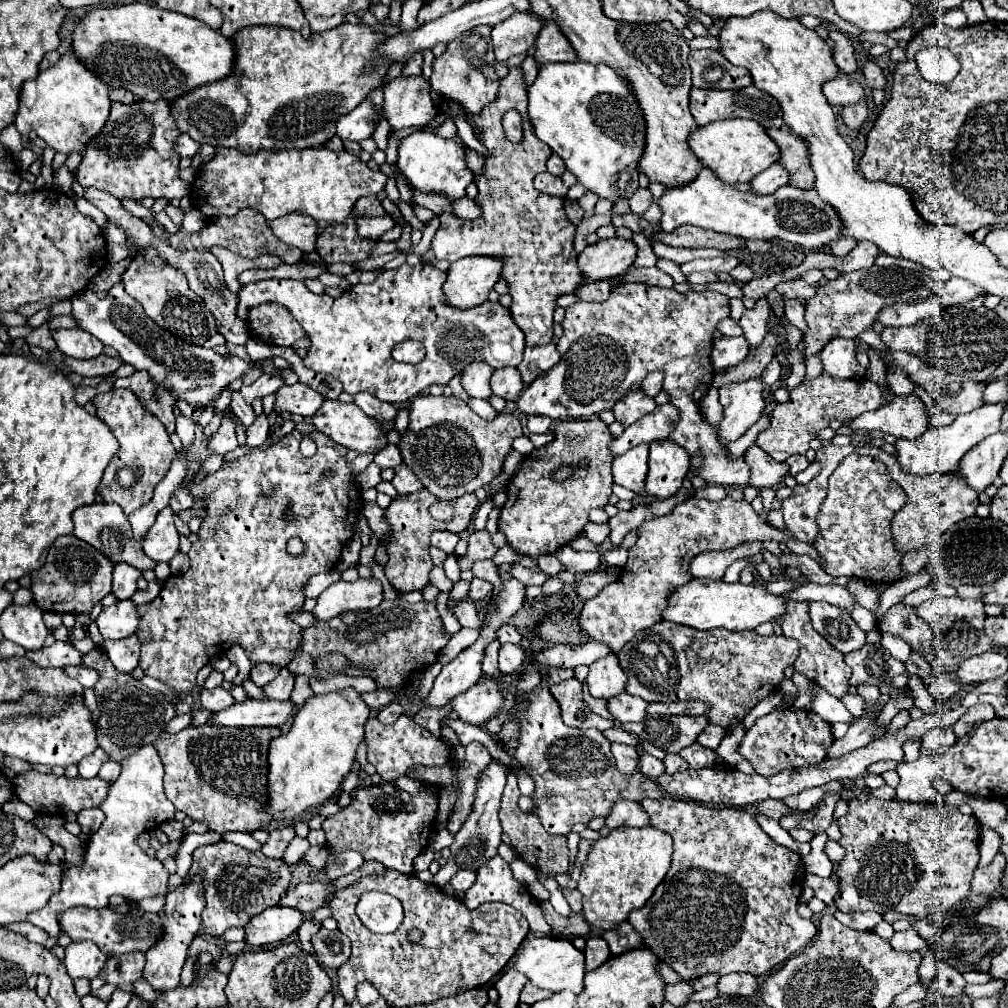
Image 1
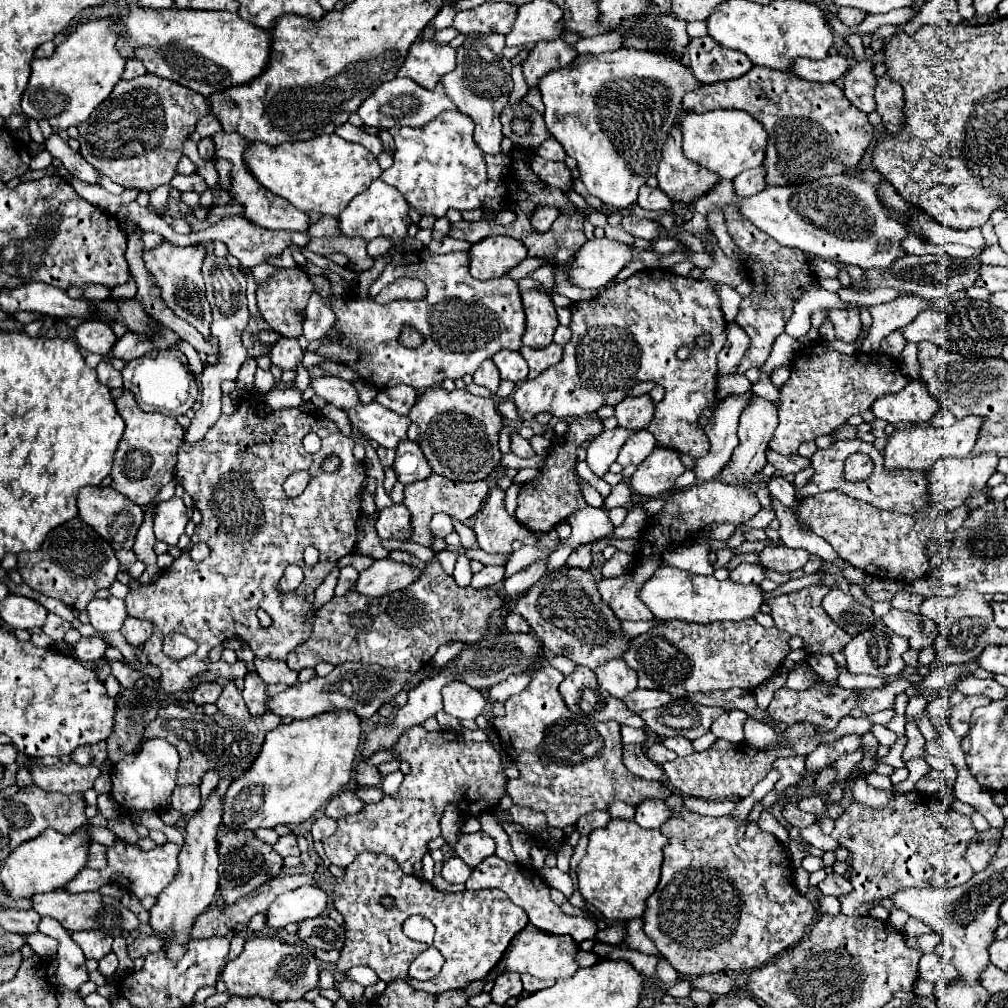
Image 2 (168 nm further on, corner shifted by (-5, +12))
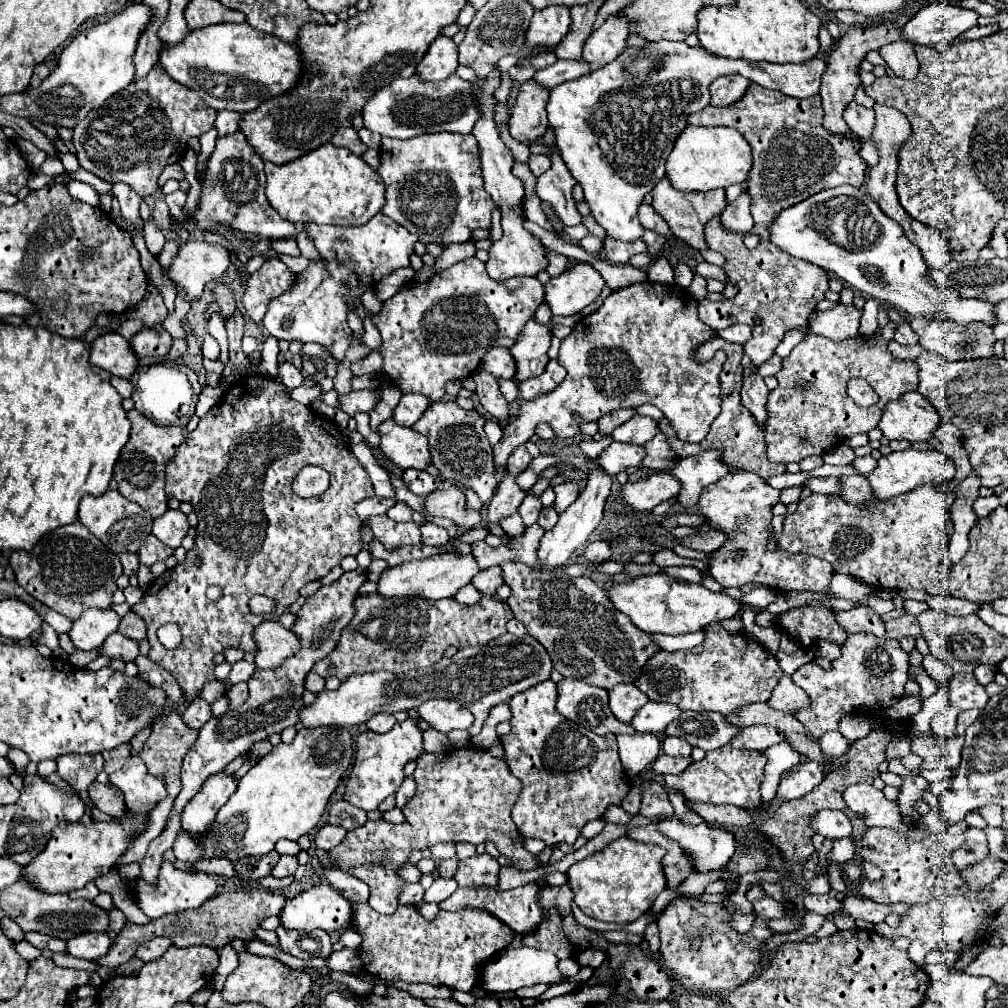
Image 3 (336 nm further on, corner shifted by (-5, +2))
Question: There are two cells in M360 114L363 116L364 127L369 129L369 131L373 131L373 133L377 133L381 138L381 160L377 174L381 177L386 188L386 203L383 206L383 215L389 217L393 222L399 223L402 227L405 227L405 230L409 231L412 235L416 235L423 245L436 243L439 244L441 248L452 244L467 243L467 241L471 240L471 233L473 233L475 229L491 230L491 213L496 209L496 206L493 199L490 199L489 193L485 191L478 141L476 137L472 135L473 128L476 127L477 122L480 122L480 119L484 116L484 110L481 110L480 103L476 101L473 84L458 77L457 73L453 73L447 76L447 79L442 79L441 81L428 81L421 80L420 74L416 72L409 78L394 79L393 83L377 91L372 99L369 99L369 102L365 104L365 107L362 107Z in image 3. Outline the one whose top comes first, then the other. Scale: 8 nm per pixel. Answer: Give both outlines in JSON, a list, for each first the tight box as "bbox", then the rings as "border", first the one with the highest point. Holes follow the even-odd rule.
[{"bbox":[362,72,484,139],"border":[[[418,72],[409,78],[394,79],[373,95],[362,107],[363,125],[380,138],[412,139],[418,135],[440,134],[440,132],[460,135],[472,134],[477,122],[484,116],[480,103],[476,101],[473,84],[457,76],[447,76],[441,81],[421,80]]]},{"bbox":[377,132,496,248],"border":[[[440,132],[405,140],[382,137],[380,155],[377,174],[386,188],[386,203],[382,213],[416,235],[423,245],[436,243],[444,248],[452,244],[463,244],[471,240],[471,233],[475,229],[491,230],[491,213],[496,206],[485,191],[480,150],[474,135]]]}]

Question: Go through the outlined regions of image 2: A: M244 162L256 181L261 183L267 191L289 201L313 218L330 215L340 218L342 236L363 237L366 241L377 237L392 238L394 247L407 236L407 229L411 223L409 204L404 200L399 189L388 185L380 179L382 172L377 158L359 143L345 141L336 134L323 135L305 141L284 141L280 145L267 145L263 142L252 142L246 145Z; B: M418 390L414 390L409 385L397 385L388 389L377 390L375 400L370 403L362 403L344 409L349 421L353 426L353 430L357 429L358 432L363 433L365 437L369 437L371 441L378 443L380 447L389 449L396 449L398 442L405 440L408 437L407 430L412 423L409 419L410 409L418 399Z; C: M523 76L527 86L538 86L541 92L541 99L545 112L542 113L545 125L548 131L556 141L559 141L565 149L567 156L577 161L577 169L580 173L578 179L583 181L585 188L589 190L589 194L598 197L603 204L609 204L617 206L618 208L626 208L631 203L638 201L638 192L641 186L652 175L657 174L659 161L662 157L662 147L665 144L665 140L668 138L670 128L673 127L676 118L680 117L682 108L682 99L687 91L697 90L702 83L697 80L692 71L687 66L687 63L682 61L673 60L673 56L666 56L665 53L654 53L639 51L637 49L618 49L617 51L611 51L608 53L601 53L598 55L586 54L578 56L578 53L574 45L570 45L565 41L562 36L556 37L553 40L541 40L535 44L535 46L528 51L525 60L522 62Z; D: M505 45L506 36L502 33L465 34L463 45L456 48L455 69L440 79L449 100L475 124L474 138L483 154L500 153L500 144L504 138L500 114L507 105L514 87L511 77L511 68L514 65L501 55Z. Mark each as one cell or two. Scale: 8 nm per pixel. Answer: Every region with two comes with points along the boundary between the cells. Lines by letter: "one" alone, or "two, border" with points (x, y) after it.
A: two, border (379, 178), (376, 178), (366, 189), (359, 192), (339, 214), (340, 217)
B: two, border (375, 400), (390, 410), (407, 416)
C: two, border (577, 56), (563, 67), (554, 68), (547, 72), (537, 82), (538, 85)
D: one

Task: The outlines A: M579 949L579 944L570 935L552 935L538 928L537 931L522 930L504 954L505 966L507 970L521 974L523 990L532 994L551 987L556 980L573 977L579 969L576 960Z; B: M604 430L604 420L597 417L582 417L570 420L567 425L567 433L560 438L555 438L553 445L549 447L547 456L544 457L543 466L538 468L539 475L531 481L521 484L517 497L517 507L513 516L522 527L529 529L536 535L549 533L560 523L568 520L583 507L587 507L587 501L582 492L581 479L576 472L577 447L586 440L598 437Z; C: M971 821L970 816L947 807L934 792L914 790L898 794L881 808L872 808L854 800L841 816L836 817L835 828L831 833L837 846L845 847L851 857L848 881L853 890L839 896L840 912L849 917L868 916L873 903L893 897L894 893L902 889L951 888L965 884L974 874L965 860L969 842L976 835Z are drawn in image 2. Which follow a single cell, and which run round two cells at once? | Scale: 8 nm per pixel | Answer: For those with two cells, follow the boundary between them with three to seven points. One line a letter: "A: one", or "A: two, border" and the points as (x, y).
A: two, border (521, 974), (527, 973), (539, 978), (555, 980)
B: one
C: one

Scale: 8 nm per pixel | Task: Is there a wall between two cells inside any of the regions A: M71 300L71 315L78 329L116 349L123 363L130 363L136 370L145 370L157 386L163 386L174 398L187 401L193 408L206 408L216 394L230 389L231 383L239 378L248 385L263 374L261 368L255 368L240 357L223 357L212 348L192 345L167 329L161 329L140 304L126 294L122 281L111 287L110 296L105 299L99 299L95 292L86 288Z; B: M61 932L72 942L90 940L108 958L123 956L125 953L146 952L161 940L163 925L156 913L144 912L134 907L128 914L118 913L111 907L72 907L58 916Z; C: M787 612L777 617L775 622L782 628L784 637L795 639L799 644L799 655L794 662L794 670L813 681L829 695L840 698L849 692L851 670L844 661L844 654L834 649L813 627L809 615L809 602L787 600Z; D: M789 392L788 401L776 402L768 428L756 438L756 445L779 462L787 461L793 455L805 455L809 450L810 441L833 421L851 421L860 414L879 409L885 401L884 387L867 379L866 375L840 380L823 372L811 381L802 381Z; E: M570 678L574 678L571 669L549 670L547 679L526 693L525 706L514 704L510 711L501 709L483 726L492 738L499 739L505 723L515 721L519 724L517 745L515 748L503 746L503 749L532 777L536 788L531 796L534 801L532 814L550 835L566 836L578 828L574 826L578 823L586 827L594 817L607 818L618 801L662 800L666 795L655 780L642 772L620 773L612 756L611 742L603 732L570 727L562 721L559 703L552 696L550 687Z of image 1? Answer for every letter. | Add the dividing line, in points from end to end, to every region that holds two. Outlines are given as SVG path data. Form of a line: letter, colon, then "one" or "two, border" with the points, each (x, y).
A: one
B: one
C: one
D: one
E: one

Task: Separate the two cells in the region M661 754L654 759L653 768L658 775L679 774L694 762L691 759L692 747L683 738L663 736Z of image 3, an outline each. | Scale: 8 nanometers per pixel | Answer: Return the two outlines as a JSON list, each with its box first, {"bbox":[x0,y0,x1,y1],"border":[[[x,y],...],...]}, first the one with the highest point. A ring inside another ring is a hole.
[{"bbox":[661,736,692,757],"border":[[[663,736],[661,739],[661,753],[669,756],[690,757],[692,747],[683,738]]]},{"bbox":[653,754,693,775],"border":[[[660,754],[657,759],[654,759],[653,768],[658,775],[665,774],[679,774],[683,773],[685,769],[690,767],[693,763],[690,757],[669,756],[667,754]]]}]

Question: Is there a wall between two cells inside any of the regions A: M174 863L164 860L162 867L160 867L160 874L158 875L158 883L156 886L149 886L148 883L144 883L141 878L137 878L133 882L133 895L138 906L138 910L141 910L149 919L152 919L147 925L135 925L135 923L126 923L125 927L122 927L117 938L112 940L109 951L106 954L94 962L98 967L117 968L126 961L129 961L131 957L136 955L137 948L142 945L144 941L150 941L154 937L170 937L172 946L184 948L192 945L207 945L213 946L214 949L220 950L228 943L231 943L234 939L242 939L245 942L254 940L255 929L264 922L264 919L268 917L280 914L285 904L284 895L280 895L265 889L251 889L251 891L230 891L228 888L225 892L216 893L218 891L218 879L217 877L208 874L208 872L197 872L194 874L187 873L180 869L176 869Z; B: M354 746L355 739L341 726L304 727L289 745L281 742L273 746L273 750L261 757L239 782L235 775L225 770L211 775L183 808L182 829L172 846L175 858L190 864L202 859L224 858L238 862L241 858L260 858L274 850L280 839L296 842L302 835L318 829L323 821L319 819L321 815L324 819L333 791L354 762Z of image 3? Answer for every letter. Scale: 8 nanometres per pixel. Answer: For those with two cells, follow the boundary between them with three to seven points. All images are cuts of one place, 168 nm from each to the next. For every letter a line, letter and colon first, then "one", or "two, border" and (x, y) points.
A: two, border (216, 894), (195, 909), (179, 911), (152, 920)
B: two, border (238, 782), (236, 790), (218, 809), (202, 835), (194, 835), (182, 828)

